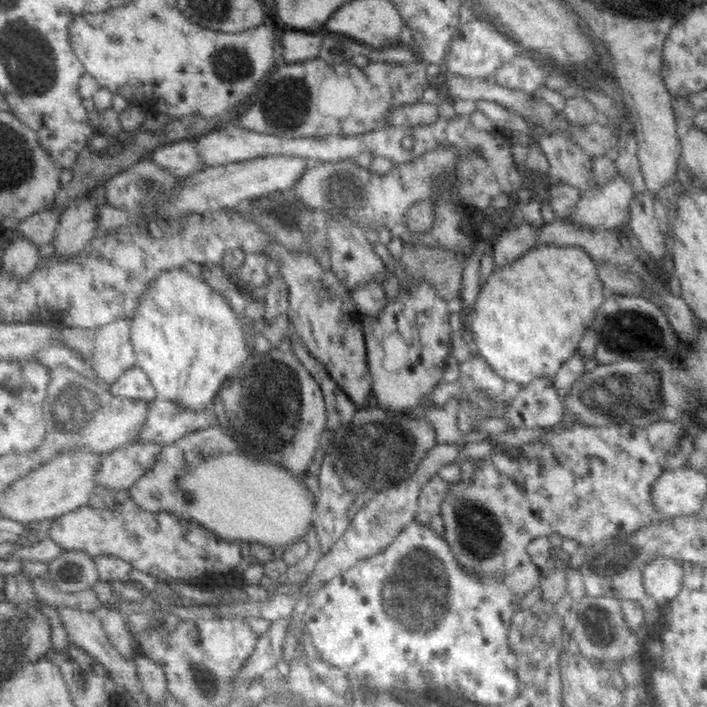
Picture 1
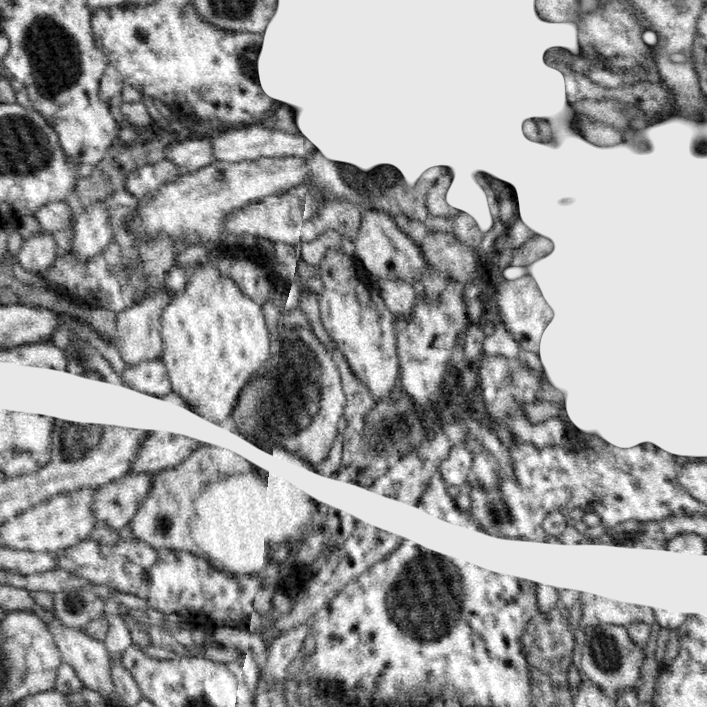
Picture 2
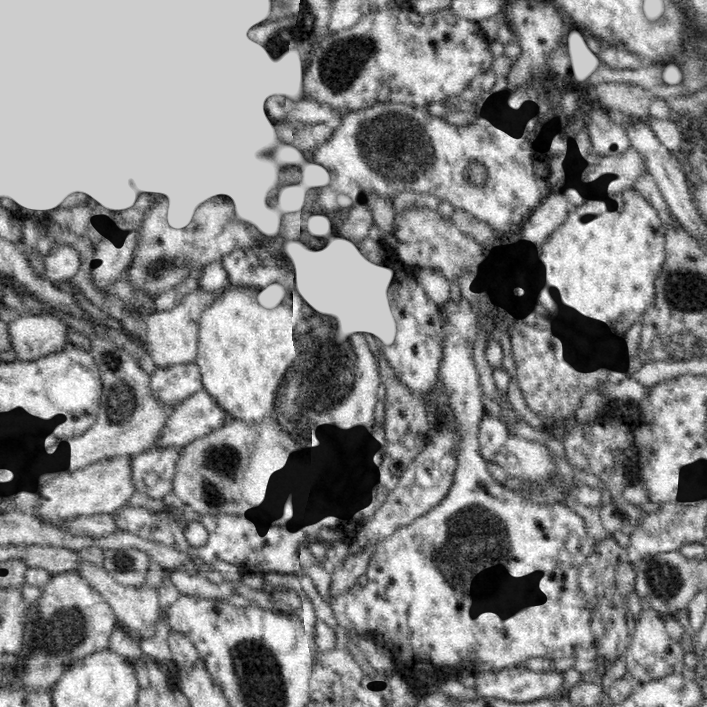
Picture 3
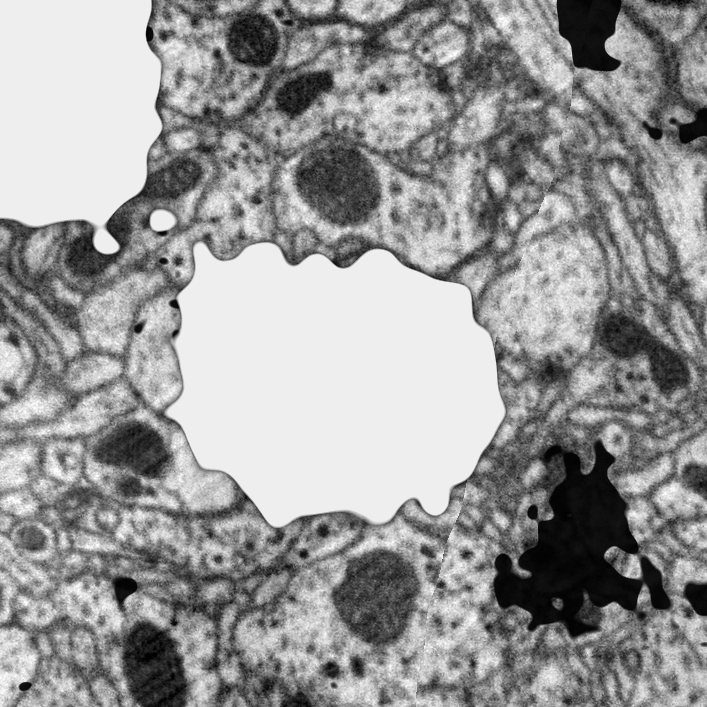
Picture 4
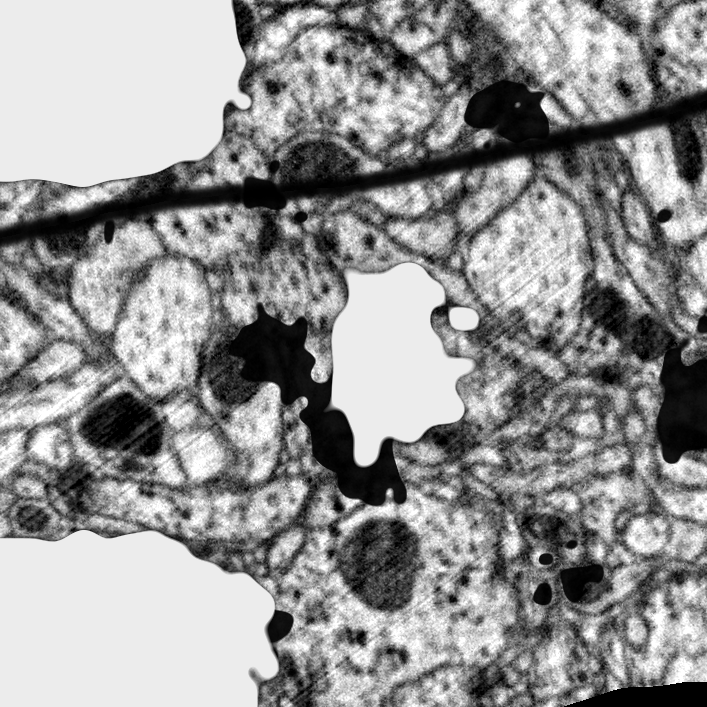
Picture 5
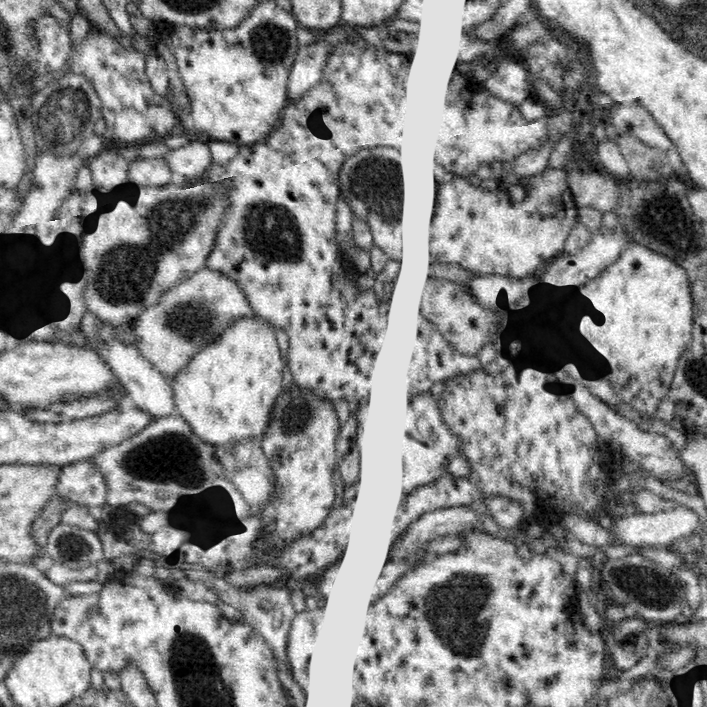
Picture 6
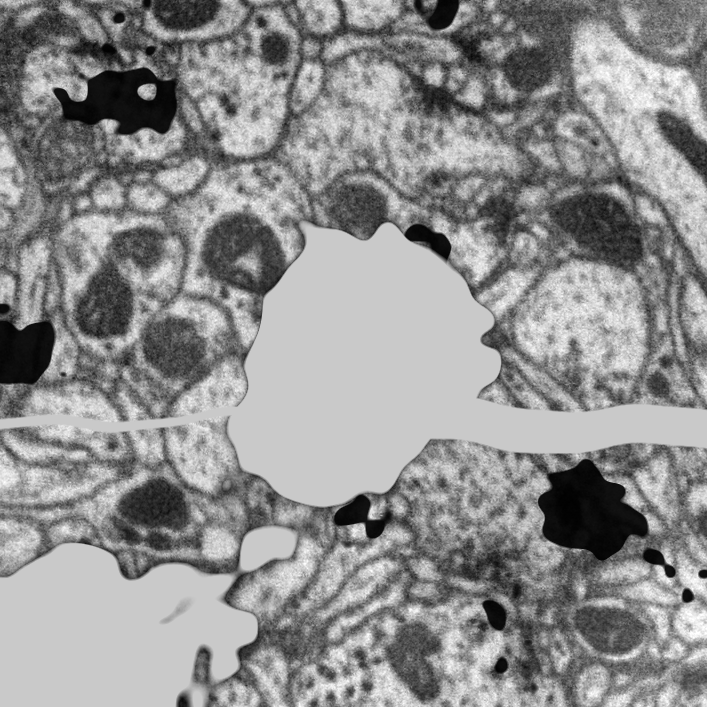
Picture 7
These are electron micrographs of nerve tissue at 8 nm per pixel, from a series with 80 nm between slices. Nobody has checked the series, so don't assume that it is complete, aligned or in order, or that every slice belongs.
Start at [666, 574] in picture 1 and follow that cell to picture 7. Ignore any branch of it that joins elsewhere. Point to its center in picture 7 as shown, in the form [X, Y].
[694, 621]

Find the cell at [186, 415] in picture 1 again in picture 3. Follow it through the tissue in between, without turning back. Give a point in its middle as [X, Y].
[200, 415]

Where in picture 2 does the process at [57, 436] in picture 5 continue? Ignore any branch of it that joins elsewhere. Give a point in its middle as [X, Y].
[115, 504]

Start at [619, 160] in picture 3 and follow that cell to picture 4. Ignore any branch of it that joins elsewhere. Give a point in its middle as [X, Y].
[546, 211]

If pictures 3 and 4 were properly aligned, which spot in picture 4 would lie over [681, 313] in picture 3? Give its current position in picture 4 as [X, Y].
[613, 351]

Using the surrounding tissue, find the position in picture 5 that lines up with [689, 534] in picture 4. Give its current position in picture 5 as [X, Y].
[684, 496]

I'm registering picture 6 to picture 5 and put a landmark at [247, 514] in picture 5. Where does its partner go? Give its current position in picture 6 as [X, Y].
[294, 547]

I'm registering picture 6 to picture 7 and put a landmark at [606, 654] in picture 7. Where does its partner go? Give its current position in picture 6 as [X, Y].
[651, 616]

